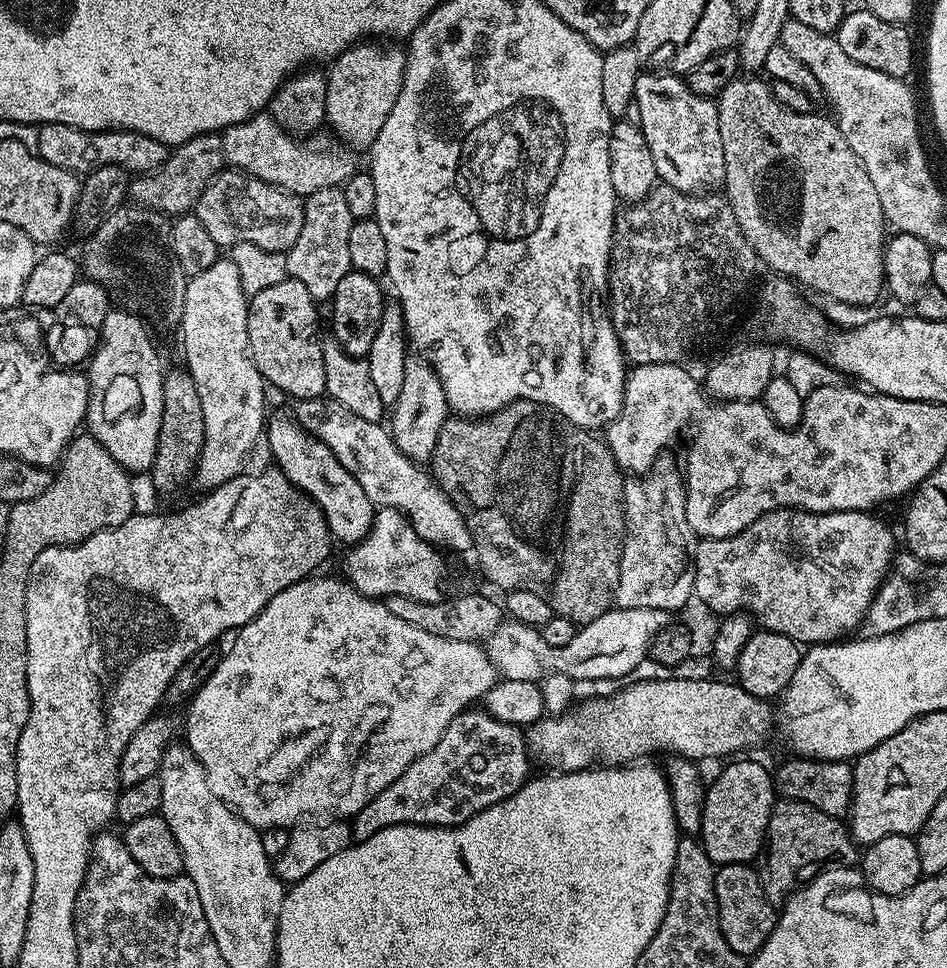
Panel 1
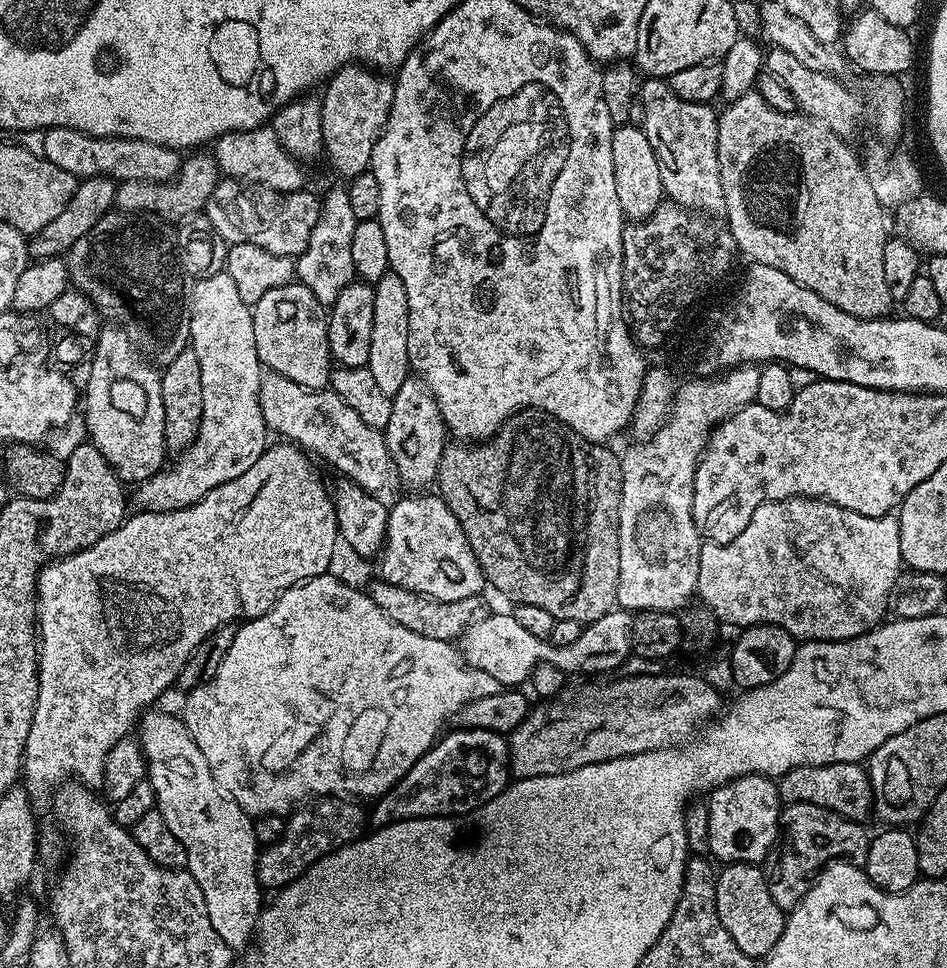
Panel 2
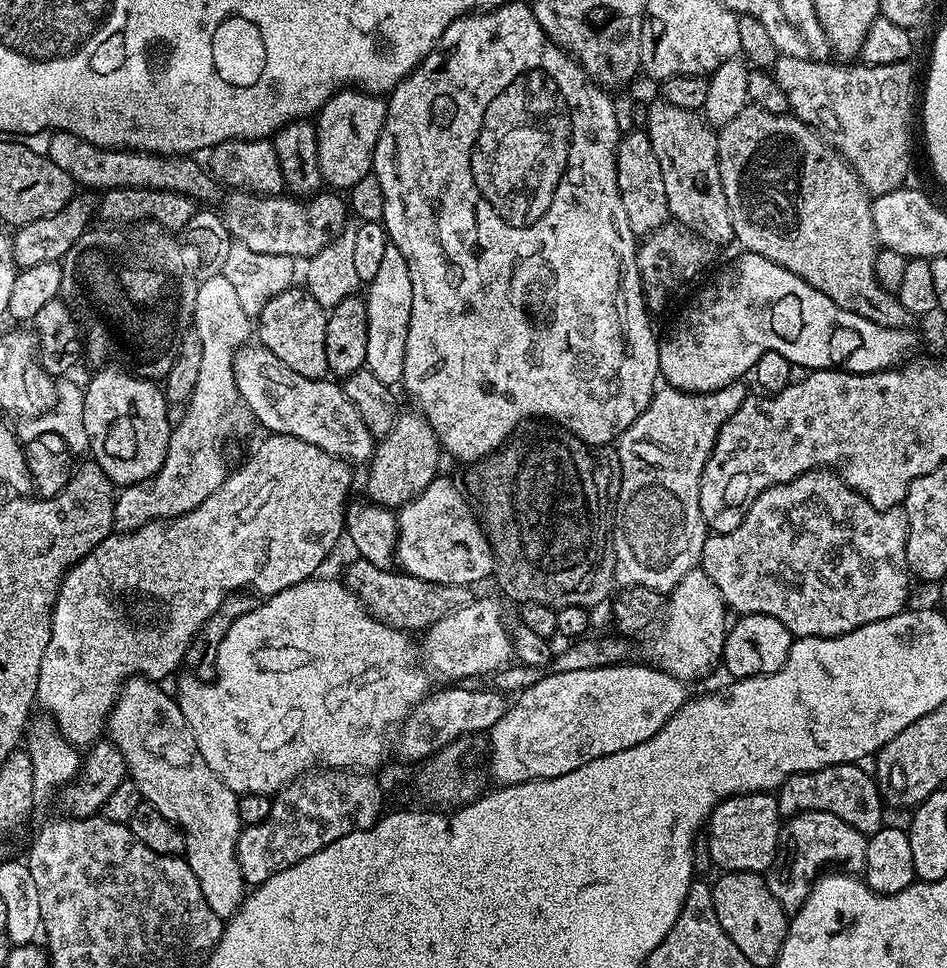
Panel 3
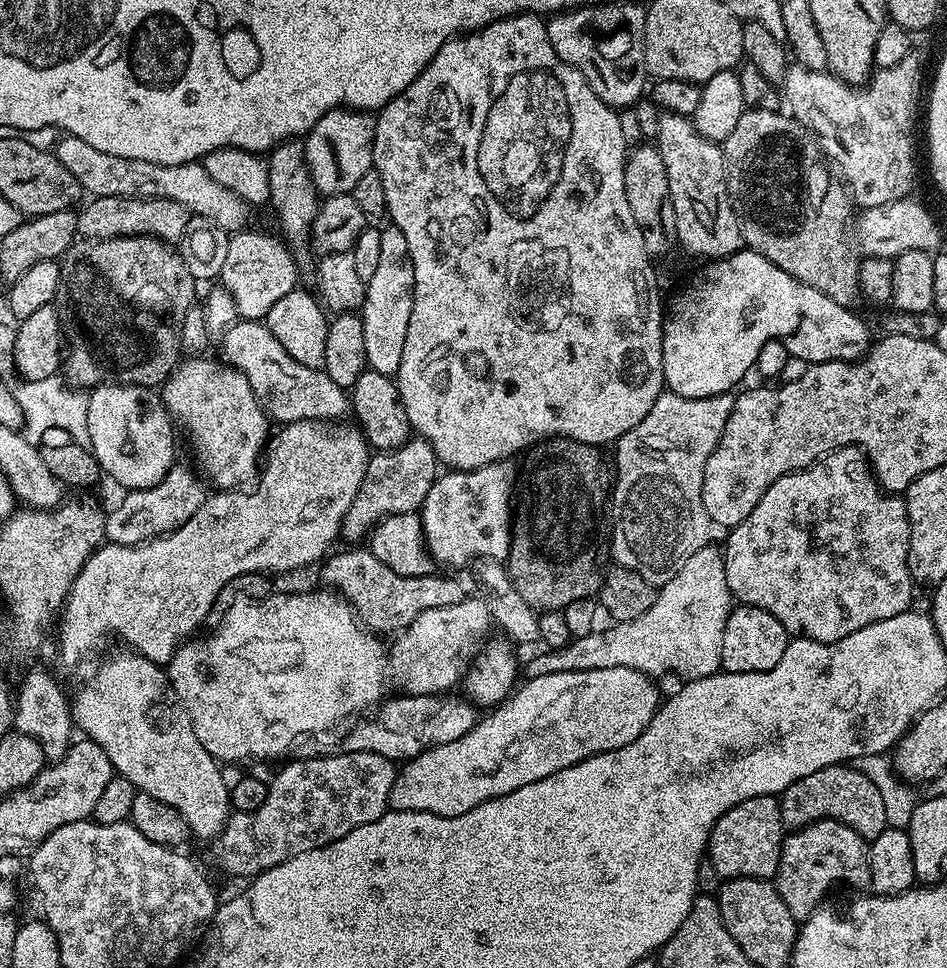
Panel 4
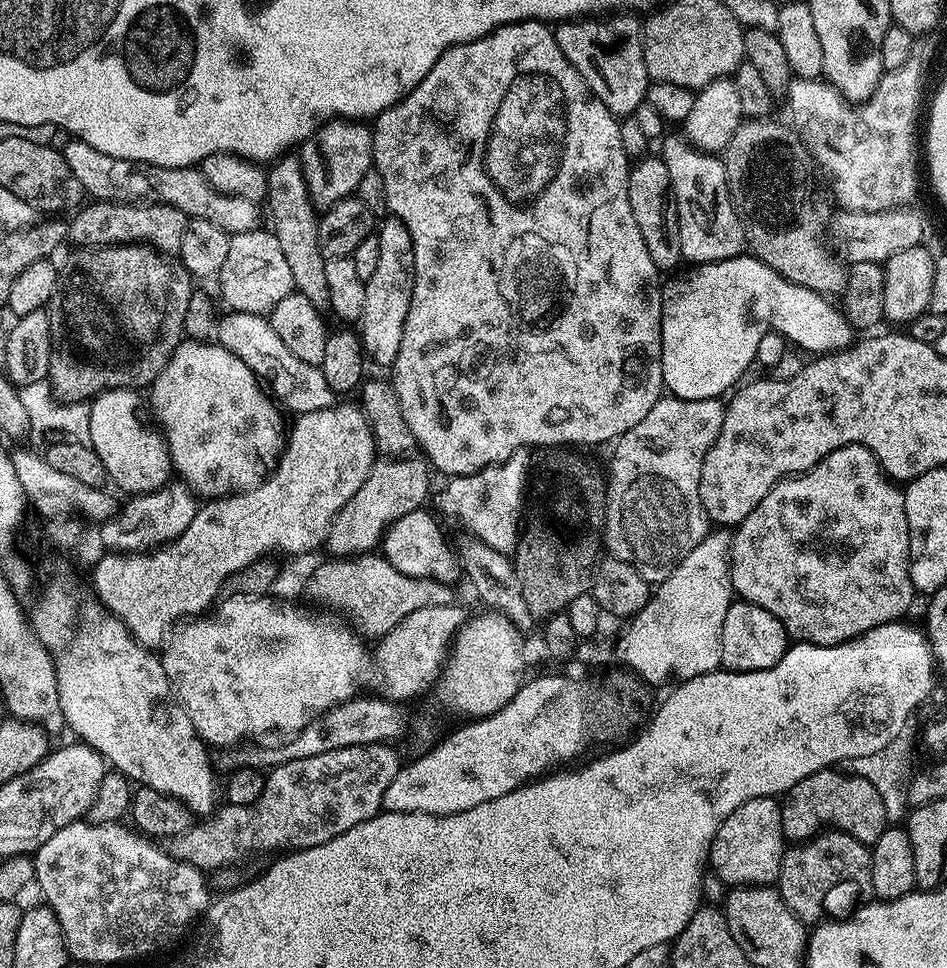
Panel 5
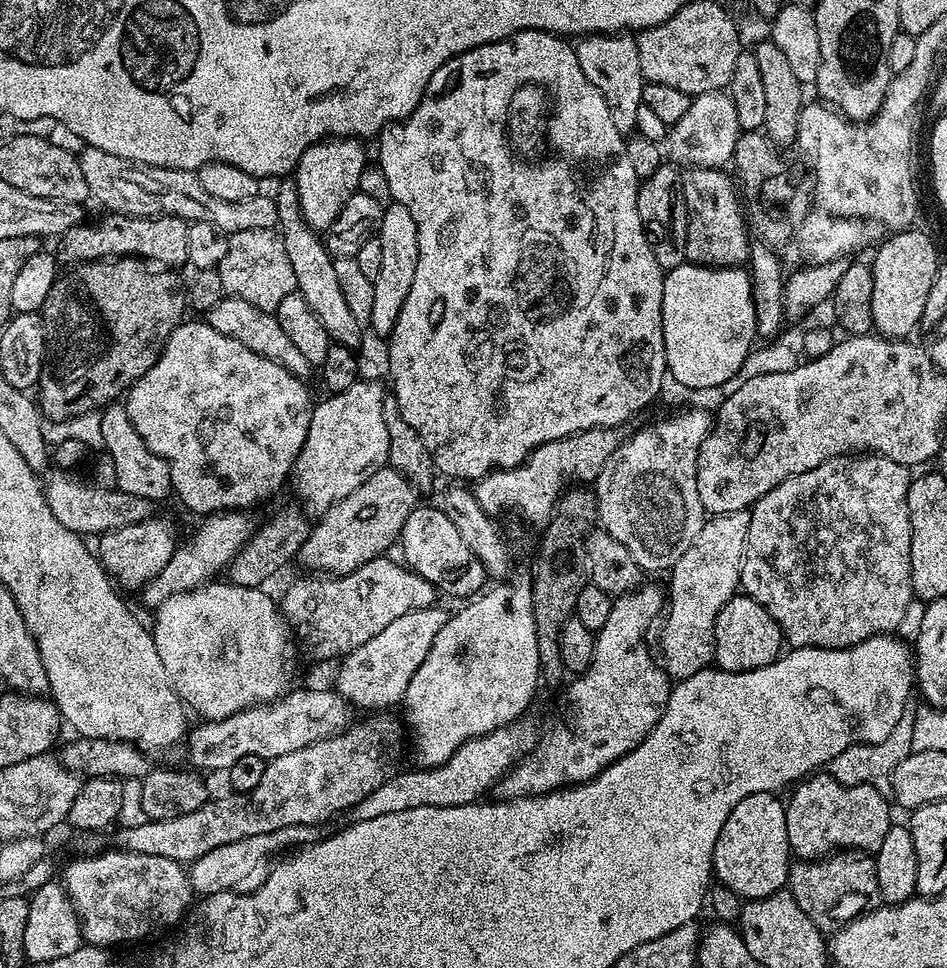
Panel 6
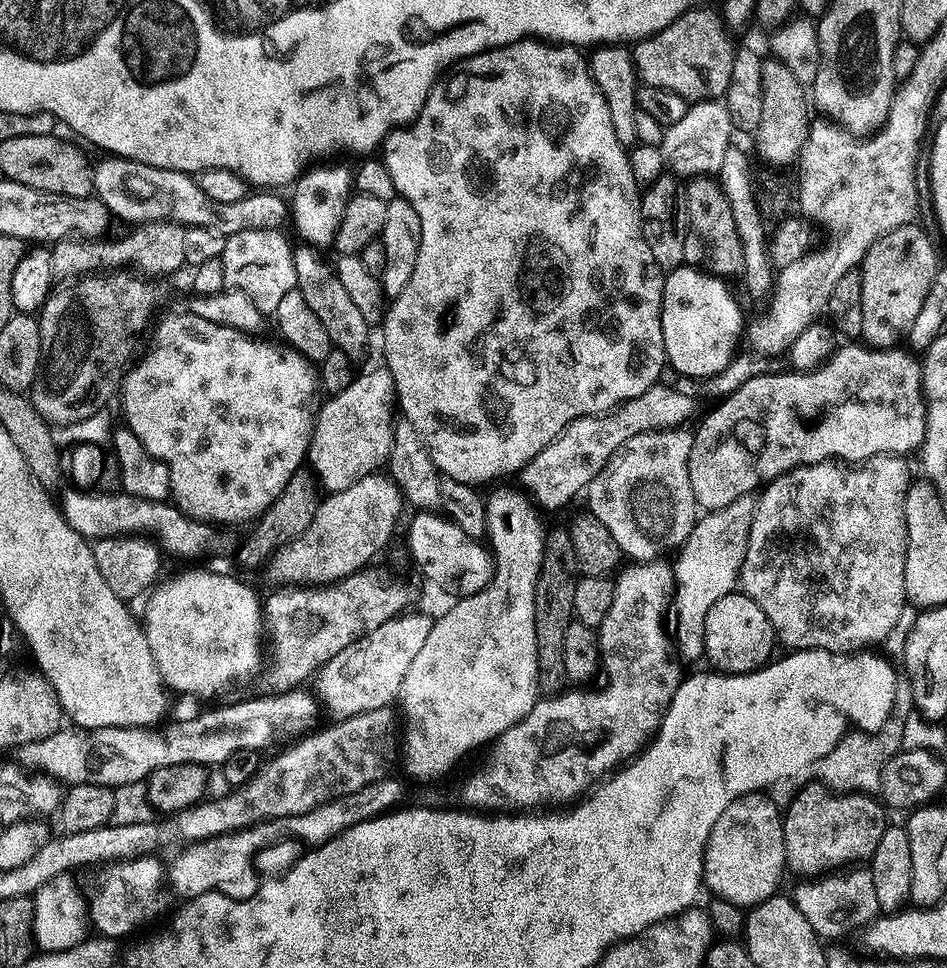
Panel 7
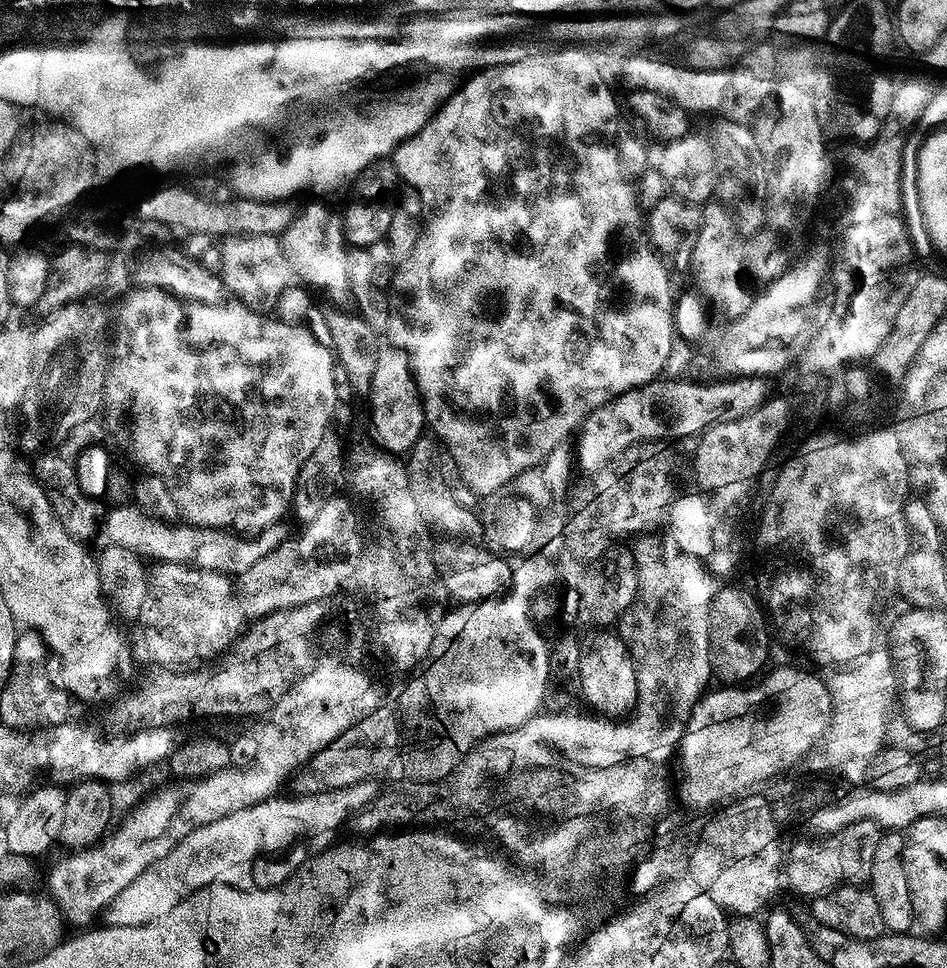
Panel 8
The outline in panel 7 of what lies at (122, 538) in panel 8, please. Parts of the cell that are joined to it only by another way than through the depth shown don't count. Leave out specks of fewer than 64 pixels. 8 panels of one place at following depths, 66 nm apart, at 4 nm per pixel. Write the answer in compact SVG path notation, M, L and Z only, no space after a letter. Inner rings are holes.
M77 488L66 493L60 509L64 520L87 540L104 539L112 536L143 536L151 538L165 553L181 556L184 560L196 560L199 556L212 556L215 552L224 552L231 546L232 540L227 531L203 520L192 520L180 511L175 503L163 500L147 500L131 496L125 492L96 493L81 492Z

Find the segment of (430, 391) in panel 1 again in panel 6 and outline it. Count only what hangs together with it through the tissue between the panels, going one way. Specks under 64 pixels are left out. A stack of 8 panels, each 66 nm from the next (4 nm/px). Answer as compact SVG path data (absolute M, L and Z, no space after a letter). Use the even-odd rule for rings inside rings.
M387 466L379 468L370 478L366 478L366 482L362 482L362 486L358 486L358 490L354 490L354 494L346 494L346 498L334 502L325 512L319 513L317 520L320 521L311 525L306 542L299 550L298 560L301 560L312 574L344 576L347 572L358 570L358 566L385 555L389 551L388 547L391 544L393 547L399 541L406 518L410 518L413 508L417 507L416 496L417 489L413 488L400 472Z

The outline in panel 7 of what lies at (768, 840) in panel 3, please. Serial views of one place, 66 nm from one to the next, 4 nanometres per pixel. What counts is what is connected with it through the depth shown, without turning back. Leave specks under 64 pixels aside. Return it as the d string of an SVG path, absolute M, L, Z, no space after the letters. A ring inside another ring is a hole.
M763 791L751 792L745 796L739 796L734 802L730 802L730 806L726 806L726 810L722 810L722 818L718 818L718 822L714 822L714 830L710 830L710 838L706 842L706 850L704 851L704 883L703 887L712 891L713 897L721 900L729 900L740 905L741 908L747 910L754 904L761 904L763 900L768 900L772 896L777 895L780 879L786 876L786 865L784 862L784 818L782 809L772 800L771 795L765 794Z

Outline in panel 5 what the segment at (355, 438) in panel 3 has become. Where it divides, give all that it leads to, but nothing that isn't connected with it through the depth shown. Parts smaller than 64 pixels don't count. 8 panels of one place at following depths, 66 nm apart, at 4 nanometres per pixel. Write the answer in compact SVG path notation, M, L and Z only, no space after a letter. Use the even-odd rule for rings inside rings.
M234 311L224 315L219 317L215 327L215 339L223 348L242 358L242 362L246 362L246 366L250 366L257 377L263 378L271 395L285 409L288 407L292 414L299 414L332 407L334 393L326 384L326 378L323 377L320 367L310 362L302 362L302 358L294 358L286 342L278 338L278 333L268 316Z

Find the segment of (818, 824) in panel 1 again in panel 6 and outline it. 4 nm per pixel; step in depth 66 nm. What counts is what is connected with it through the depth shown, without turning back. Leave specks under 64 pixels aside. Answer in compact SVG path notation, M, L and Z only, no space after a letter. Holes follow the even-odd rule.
M840 850L819 860L793 863L788 874L786 888L791 892L794 902L802 906L802 914L806 914L806 918L810 918L810 922L814 922L814 926L818 926L825 934L832 934L845 928L851 920L857 920L865 912L873 911L882 904L878 890L876 861L871 855L863 852Z

